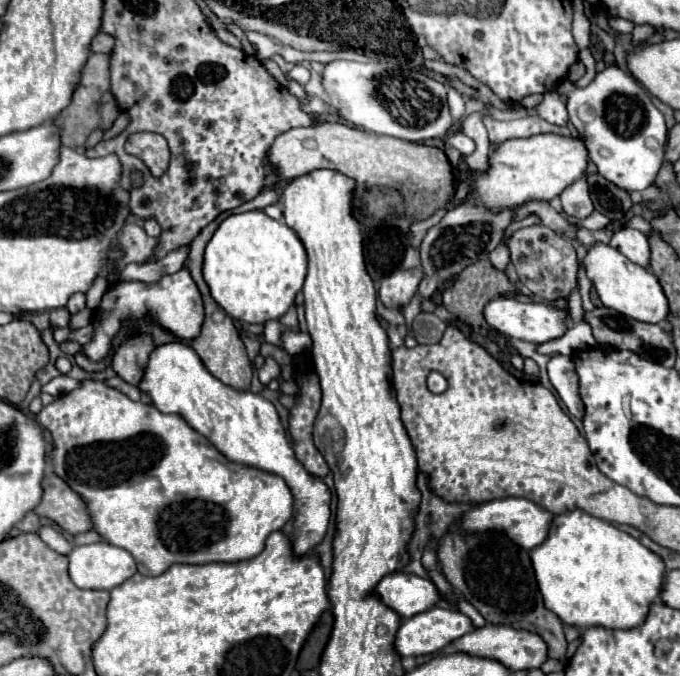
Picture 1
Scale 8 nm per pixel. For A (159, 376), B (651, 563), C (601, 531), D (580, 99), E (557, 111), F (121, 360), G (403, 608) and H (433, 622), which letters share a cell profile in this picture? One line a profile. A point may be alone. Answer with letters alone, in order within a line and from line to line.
A
B C
D
E
F
G
H

